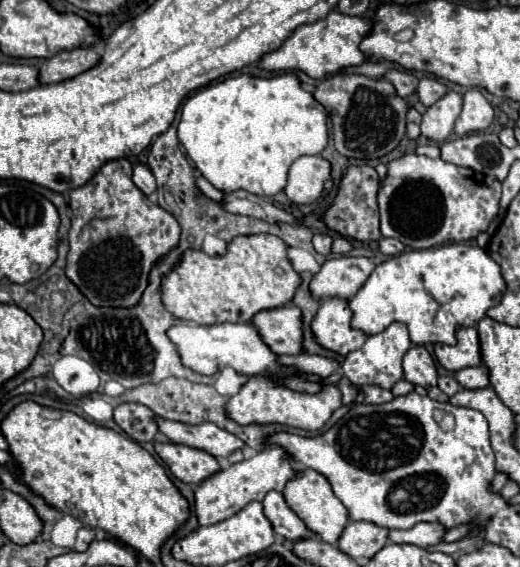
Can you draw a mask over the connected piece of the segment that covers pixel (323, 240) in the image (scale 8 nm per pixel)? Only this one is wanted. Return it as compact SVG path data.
M314 235L314 249L322 255L330 255L332 253L332 237L330 235Z

